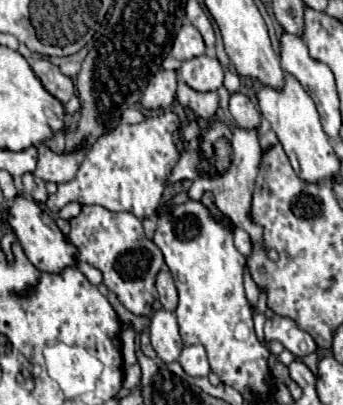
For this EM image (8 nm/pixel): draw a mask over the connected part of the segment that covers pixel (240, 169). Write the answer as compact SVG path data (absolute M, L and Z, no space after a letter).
M235 128L233 130L233 162L231 168L221 174L221 176L213 176L213 178L197 178L189 190L189 198L193 200L201 200L203 190L211 190L215 194L215 206L231 218L231 222L237 228L243 228L249 238L251 238L251 246L253 250L263 248L263 228L259 224L253 222L251 218L251 196L253 196L253 184L255 184L255 176L259 170L259 162L261 162L261 146L259 146L259 138L257 138L257 130L243 130L243 128Z

